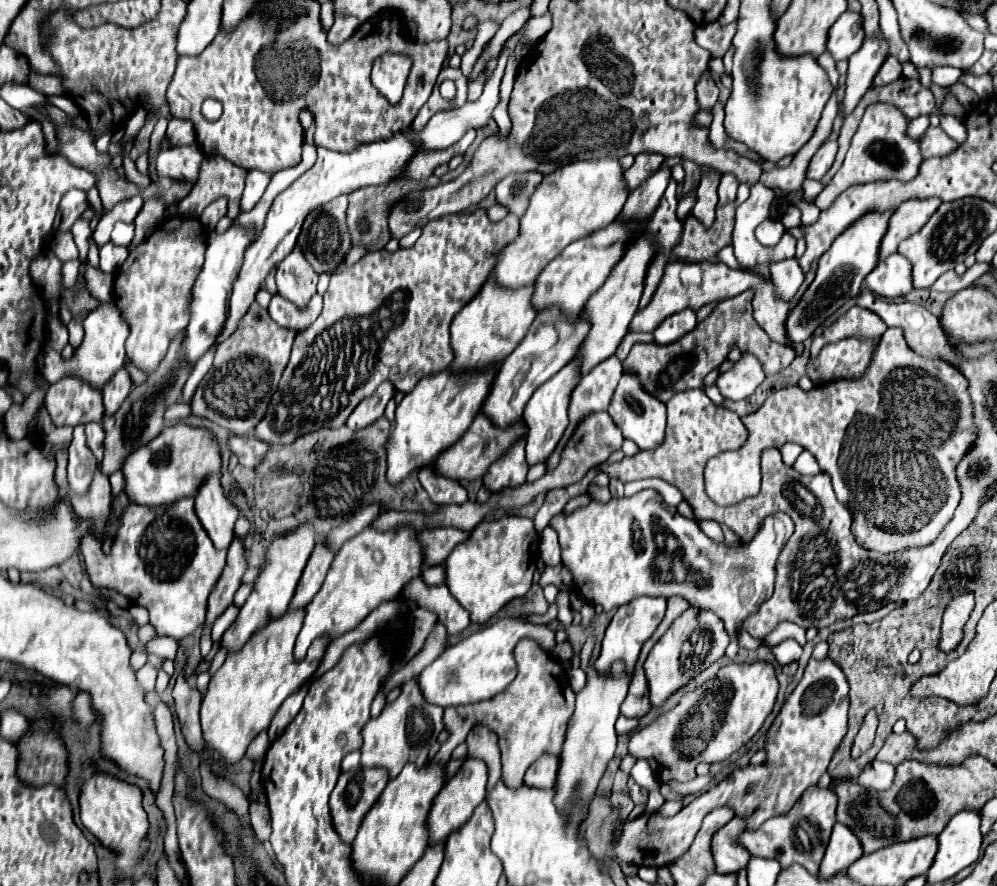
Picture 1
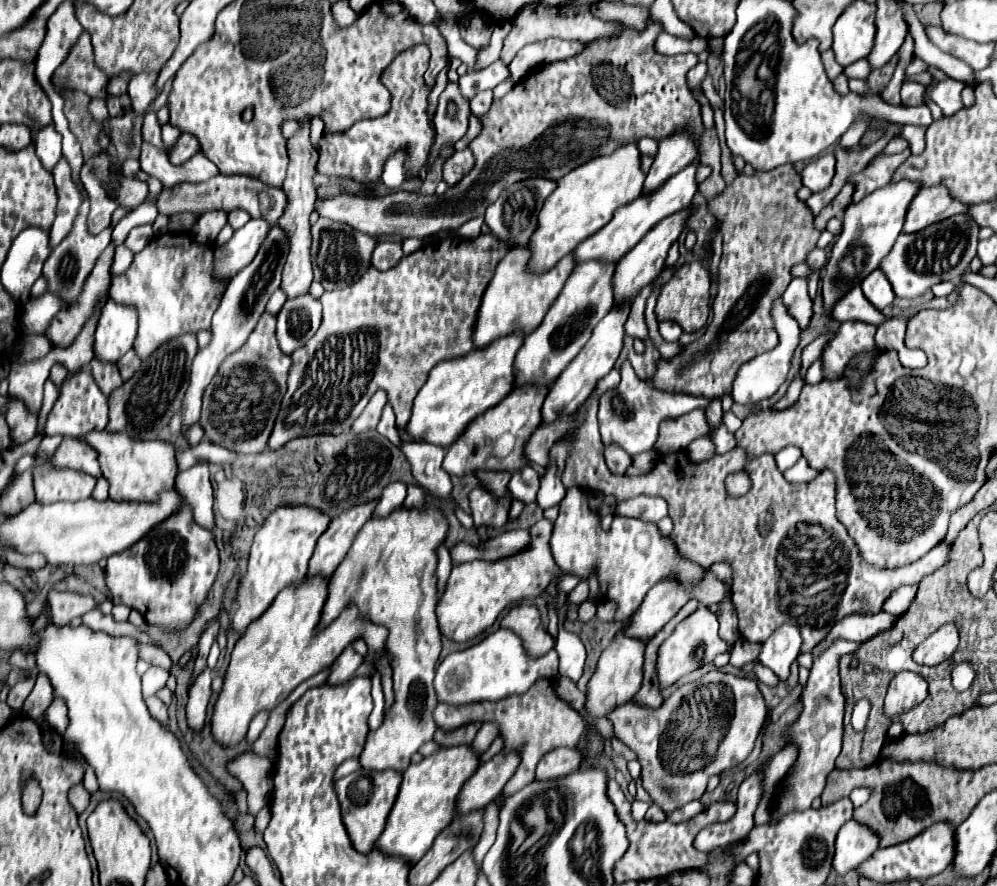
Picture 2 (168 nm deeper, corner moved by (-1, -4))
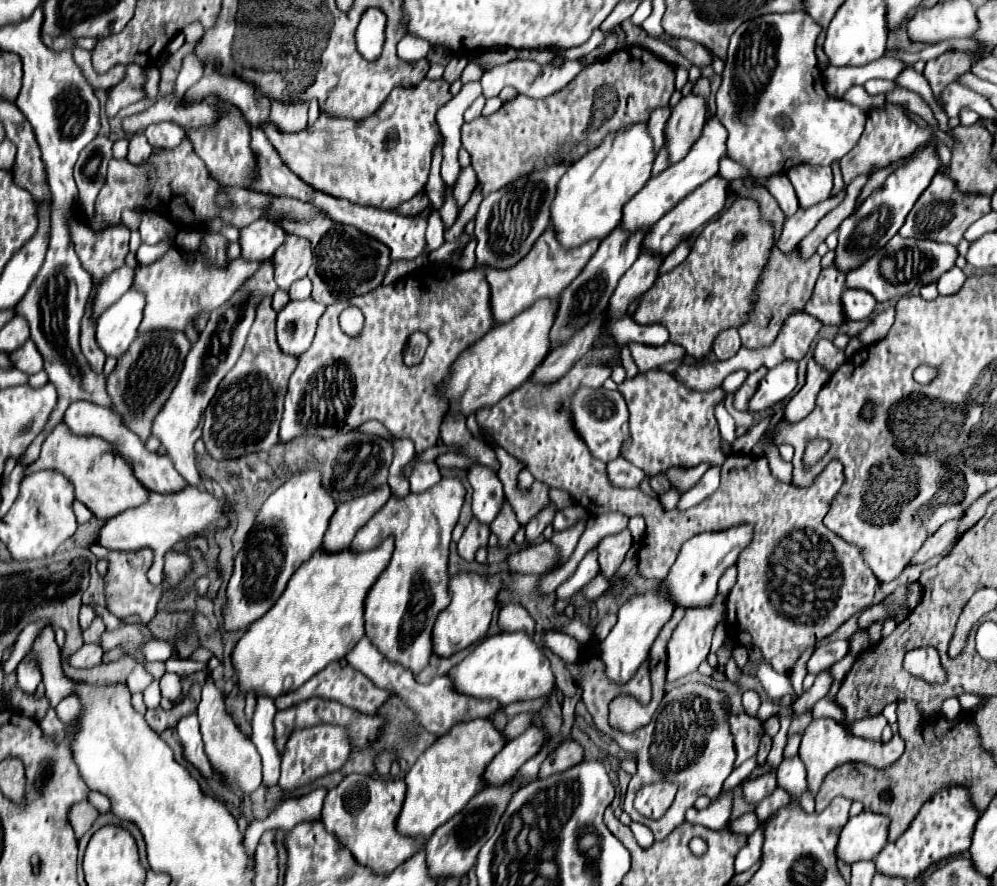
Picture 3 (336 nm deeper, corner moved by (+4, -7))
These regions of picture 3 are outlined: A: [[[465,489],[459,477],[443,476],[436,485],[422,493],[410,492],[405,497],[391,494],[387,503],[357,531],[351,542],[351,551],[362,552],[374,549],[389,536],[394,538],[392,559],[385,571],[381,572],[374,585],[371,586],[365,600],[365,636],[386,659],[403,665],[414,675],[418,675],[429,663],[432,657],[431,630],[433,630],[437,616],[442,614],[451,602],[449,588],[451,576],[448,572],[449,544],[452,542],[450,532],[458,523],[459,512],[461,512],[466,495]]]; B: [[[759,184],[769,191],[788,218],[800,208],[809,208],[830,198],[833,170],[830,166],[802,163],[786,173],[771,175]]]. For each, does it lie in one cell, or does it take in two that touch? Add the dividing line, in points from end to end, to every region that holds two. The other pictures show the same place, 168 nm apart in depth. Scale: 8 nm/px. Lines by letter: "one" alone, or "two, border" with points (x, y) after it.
A: one
B: two, border (786, 173), (786, 177), (794, 190), (799, 208)

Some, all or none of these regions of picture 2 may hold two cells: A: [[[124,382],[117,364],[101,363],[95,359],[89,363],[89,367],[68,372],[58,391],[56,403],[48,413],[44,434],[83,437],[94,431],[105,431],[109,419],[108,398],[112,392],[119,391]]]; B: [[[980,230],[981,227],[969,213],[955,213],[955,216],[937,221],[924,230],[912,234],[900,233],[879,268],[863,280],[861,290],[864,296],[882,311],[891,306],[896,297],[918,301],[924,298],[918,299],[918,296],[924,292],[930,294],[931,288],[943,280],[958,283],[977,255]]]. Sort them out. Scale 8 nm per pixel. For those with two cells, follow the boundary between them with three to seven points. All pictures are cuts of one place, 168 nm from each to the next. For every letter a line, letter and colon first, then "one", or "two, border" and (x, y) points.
A: two, border (89, 367), (88, 369), (93, 380), (108, 397)
B: two, border (880, 267), (889, 282), (897, 296)

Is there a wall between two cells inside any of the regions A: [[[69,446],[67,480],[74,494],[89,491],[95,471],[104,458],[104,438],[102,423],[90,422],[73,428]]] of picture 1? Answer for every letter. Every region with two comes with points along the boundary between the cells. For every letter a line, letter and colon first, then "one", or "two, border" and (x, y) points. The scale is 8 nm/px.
A: two, border (84, 425), (83, 432), (86, 445), (94, 455), (98, 465)

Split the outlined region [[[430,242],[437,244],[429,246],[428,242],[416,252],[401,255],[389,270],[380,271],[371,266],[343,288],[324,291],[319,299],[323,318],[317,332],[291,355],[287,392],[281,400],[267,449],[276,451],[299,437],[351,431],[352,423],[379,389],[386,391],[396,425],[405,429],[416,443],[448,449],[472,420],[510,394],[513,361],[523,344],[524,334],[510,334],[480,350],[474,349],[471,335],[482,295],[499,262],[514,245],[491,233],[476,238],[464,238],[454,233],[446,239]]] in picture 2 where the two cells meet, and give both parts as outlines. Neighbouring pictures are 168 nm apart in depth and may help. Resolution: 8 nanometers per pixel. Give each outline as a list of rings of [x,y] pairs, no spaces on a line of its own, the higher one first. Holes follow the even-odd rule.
[[[454,233],[446,239],[430,242],[437,244],[429,246],[428,242],[416,252],[401,255],[389,270],[380,271],[371,266],[343,288],[324,291],[319,299],[323,306],[323,318],[317,332],[291,355],[287,392],[281,400],[267,449],[276,451],[299,437],[351,431],[352,423],[379,389],[386,391],[387,403],[394,409],[396,425],[405,429],[413,397],[425,384],[432,368],[439,362],[473,352],[472,328],[482,295],[492,281],[499,262],[514,245],[491,233],[480,234],[476,238],[464,238]]]
[[[515,333],[492,342],[486,348],[473,349],[464,356],[439,362],[428,374],[425,384],[413,397],[406,432],[416,443],[448,449],[464,433],[468,424],[499,404],[513,390],[513,361],[523,344],[524,334]]]

